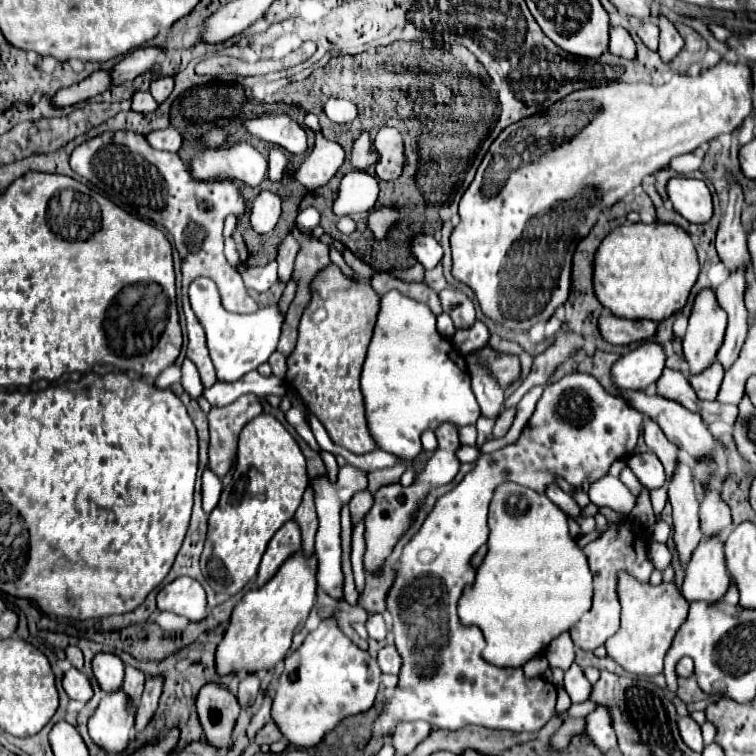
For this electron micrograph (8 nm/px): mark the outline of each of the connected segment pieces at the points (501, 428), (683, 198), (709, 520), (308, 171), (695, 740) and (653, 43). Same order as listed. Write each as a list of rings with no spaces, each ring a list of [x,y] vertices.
[[[506,407],[500,417],[496,419],[496,425],[494,425],[494,439],[500,439],[508,433],[508,429],[512,427],[512,421],[516,417],[516,407]]]
[[[672,177],[666,185],[674,211],[690,223],[706,223],[712,217],[712,195],[704,181],[690,177]]]
[[[708,487],[702,493],[702,505],[700,505],[700,527],[704,537],[706,535],[720,535],[724,537],[732,527],[732,517],[728,505],[722,501],[720,493],[712,487]]]
[[[318,133],[314,149],[308,153],[308,157],[298,169],[290,171],[290,177],[308,189],[316,189],[320,185],[326,185],[336,175],[342,161],[344,161],[344,149],[338,143],[324,139],[322,133]]]
[[[680,717],[678,719],[678,731],[682,735],[682,741],[694,749],[696,753],[702,753],[704,745],[702,745],[702,735],[700,735],[700,727],[694,723],[692,717]]]
[[[646,21],[640,29],[638,29],[638,37],[642,39],[642,43],[656,51],[658,49],[658,35],[660,35],[660,27],[654,23],[654,21]]]

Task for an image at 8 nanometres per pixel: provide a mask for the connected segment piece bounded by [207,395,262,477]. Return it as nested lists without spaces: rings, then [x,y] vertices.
[[[242,395],[234,403],[222,408],[211,408],[207,415],[209,424],[208,467],[218,477],[224,477],[232,467],[236,455],[238,435],[246,421],[262,413],[256,395]]]

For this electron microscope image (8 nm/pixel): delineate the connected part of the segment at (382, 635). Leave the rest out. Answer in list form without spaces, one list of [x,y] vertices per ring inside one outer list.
[[[372,613],[366,621],[366,629],[368,629],[368,635],[370,639],[376,639],[376,641],[384,641],[386,639],[386,633],[388,633],[388,627],[386,627],[386,621],[382,615],[378,613]]]

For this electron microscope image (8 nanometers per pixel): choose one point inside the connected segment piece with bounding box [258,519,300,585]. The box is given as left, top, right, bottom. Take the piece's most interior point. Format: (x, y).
(286, 542)

